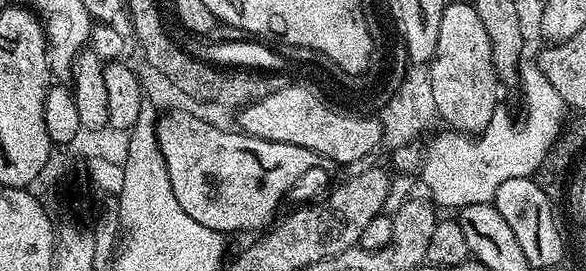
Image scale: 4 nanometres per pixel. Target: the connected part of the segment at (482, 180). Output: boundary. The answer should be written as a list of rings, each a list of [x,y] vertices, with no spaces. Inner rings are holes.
[[[531,44],[524,45],[521,52],[517,89],[523,93],[523,119],[516,126],[503,112],[497,112],[477,137],[441,130],[426,148],[424,146],[419,173],[430,192],[430,199],[438,207],[458,210],[469,204],[491,202],[505,180],[530,178],[538,171],[541,160],[553,148],[555,135],[563,132],[569,107],[542,74],[536,47],[531,47]]]

